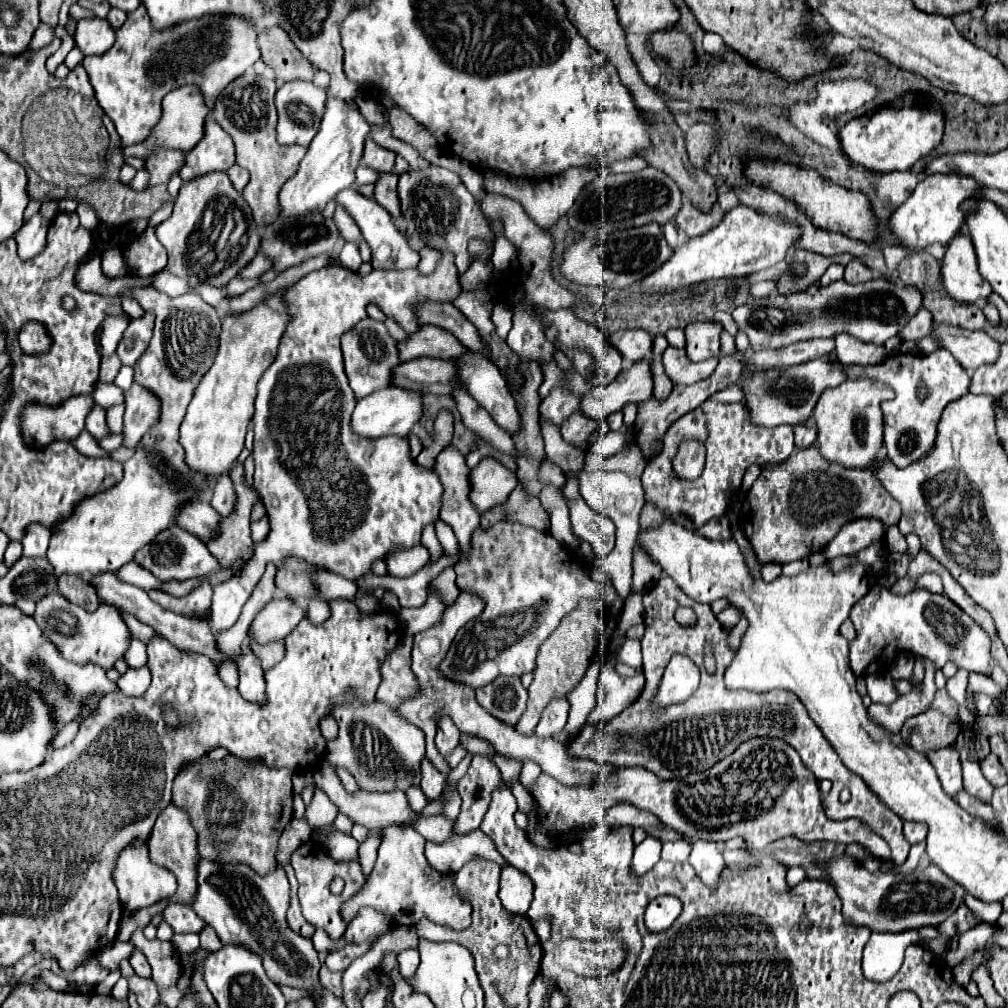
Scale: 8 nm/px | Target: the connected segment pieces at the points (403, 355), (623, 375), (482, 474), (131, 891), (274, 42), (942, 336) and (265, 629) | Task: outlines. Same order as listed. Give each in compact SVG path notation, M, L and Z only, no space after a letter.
M422 326L416 334L408 336L406 342L398 344L400 350L400 360L412 360L412 358L442 358L442 360L456 360L468 352L452 334L438 326Z
M636 362L632 364L628 370L622 370L618 374L618 378L606 386L606 388L592 388L584 398L582 398L582 404L578 406L578 412L584 414L586 418L592 418L592 420L606 420L608 414L612 412L618 412L622 410L624 404L630 404L630 402L642 402L646 398L652 396L652 374L650 374L650 362Z
M484 458L470 474L472 492L470 500L476 504L478 512L486 512L496 504L506 502L508 494L516 488L518 478L514 472L504 468L492 458Z
M132 842L126 850L120 852L120 858L116 862L116 870L114 870L114 882L120 894L120 904L124 906L124 910L136 912L140 908L152 906L158 900L172 896L176 892L176 878L172 872L164 870L162 866L150 862L148 858L148 846L140 844L140 842Z
M270 26L258 34L258 48L262 50L262 60L276 74L276 80L312 80L312 64L300 54L292 44L288 34Z
M934 324L934 332L930 336L940 348L948 350L968 374L972 374L982 364L994 362L1000 352L1000 344L988 334L962 330L950 324Z
M272 600L258 612L248 628L248 636L256 644L268 644L276 640L284 640L304 618L304 610L292 604L290 600Z

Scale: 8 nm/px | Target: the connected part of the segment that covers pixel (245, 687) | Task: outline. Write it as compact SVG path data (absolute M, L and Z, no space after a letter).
M244 650L244 654L236 660L240 670L240 686L238 692L244 700L254 704L266 704L266 682L264 682L264 670L260 666L260 660L252 650Z

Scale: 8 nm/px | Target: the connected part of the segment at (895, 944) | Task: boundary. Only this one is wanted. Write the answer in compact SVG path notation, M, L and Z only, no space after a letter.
M916 930L900 934L872 934L863 950L861 966L864 976L874 982L890 980L902 966L904 950L918 940L920 936Z

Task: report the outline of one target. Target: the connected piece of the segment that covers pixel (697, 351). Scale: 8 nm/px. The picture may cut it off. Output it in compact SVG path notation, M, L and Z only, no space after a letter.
M694 322L694 324L686 326L684 350L686 350L688 360L700 362L700 360L718 356L720 332L722 332L722 326L712 324L712 322Z

